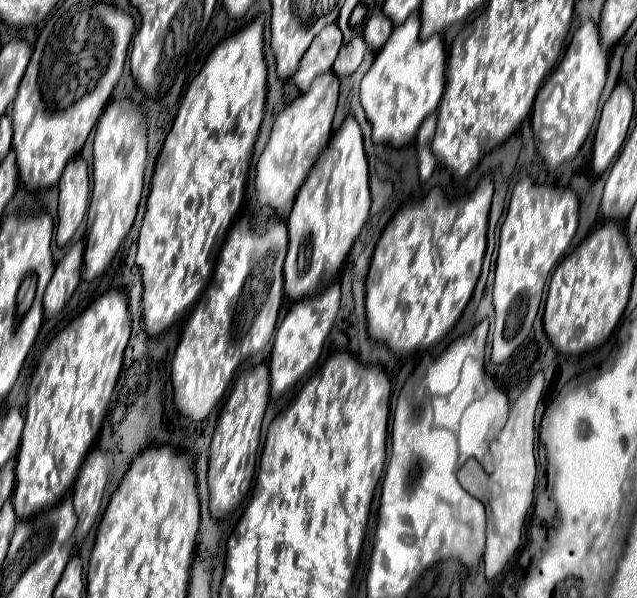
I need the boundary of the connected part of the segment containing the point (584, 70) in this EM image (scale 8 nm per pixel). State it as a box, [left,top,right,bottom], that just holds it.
[532,20,608,172]

